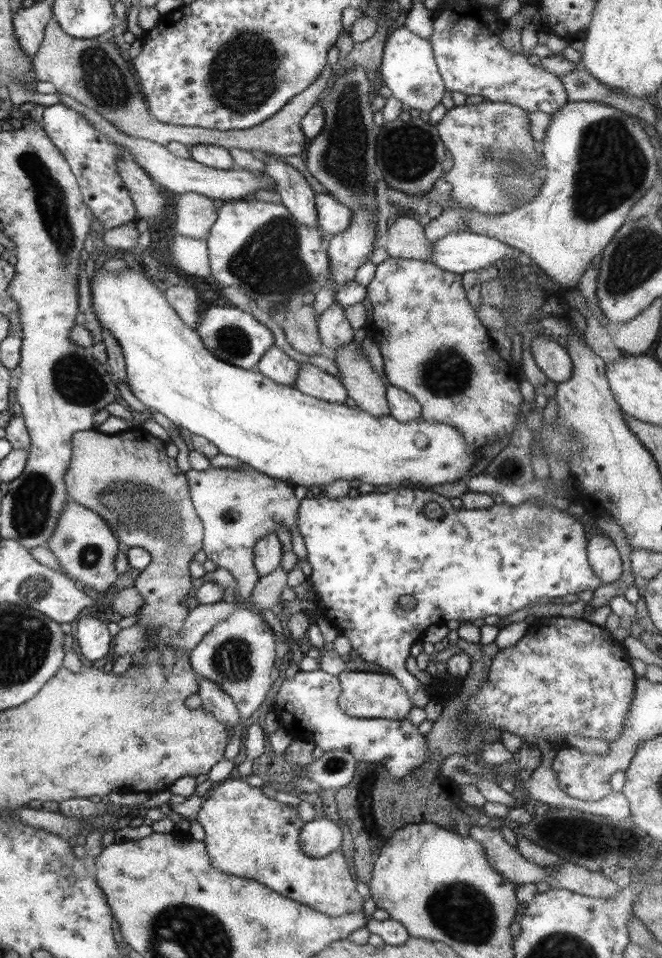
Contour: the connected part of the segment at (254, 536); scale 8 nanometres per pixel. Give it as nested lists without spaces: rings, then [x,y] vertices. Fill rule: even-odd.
[[[245,464],[239,468],[210,466],[203,471],[190,468],[184,475],[192,506],[202,523],[202,550],[206,560],[213,562],[217,569],[229,571],[235,578],[240,601],[247,600],[258,580],[252,564],[254,543],[269,532],[275,534],[279,525],[289,533],[295,530],[300,501],[289,484],[271,479]]]

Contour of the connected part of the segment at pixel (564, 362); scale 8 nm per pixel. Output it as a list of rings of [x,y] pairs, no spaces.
[[[531,338],[531,356],[539,371],[555,384],[571,376],[571,359],[565,348],[551,339]]]

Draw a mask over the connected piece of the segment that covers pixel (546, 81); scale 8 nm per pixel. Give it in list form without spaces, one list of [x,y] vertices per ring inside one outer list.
[[[442,2],[434,10],[432,34],[428,39],[433,59],[444,83],[444,89],[482,96],[489,102],[507,103],[527,113],[541,111],[553,114],[568,101],[559,78],[543,68],[531,66],[527,55],[511,54],[500,46],[499,36],[506,23],[489,7],[471,8],[470,4]]]

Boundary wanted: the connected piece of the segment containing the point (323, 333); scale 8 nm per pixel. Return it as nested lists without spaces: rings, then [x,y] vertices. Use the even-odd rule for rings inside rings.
[[[331,304],[316,317],[318,326],[318,336],[323,346],[331,348],[341,348],[345,342],[353,338],[353,329],[349,321],[345,318],[343,307],[339,304]]]

